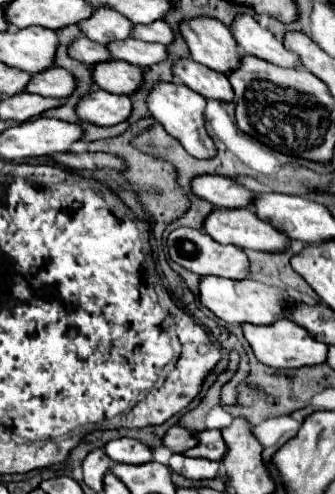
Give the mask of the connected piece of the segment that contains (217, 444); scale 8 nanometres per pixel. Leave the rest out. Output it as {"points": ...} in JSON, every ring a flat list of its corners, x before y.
{"points":[[202,430,196,434,196,438,200,438,200,442,194,448,190,448,186,452,186,456,206,458,206,460,222,460,226,446,220,436,220,430]]}

